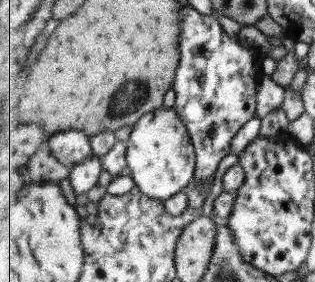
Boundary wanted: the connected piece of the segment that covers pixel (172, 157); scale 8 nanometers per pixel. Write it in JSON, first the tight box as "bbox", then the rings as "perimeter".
{"bbox":[128,107,196,201],"perimeter":[[[161,107],[141,117],[133,127],[128,142],[128,173],[144,194],[155,200],[169,201],[196,173],[196,150],[186,122],[175,107]]]}

